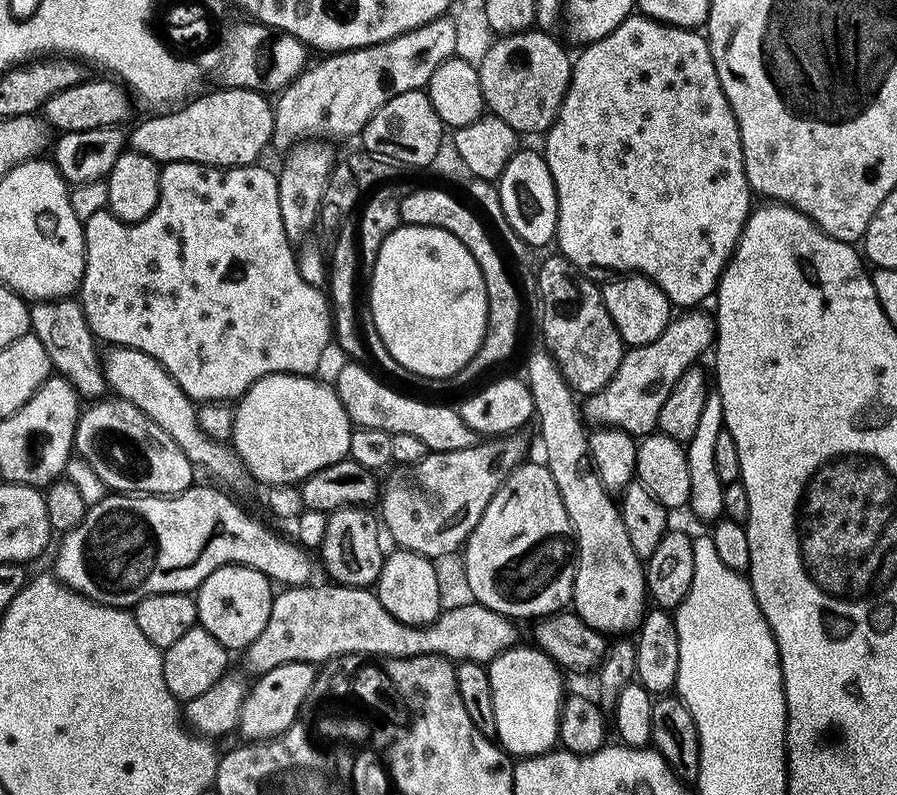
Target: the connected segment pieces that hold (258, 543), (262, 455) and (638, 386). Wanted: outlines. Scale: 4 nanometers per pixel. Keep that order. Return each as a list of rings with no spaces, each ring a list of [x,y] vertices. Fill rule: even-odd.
[[[193,486],[180,493],[179,496],[141,496],[139,494],[108,494],[100,502],[87,506],[82,522],[78,522],[78,526],[74,526],[74,530],[63,533],[59,537],[60,549],[56,552],[56,572],[55,579],[59,580],[68,588],[72,588],[75,592],[80,592],[88,600],[94,600],[98,604],[105,604],[111,608],[131,609],[139,600],[147,596],[153,596],[159,592],[187,592],[199,588],[201,582],[208,577],[214,570],[218,570],[227,564],[241,564],[242,566],[250,566],[254,570],[258,570],[262,574],[266,574],[268,579],[280,586],[302,587],[311,585],[312,578],[312,560],[307,551],[301,548],[299,544],[291,539],[283,540],[276,532],[271,532],[264,524],[259,524],[252,516],[247,516],[230,497],[227,491],[216,488],[199,488]]]
[[[276,372],[272,376],[255,380],[247,392],[239,397],[234,408],[236,418],[230,444],[253,481],[261,480],[264,484],[270,484],[269,486],[296,486],[307,481],[308,476],[314,475],[316,471],[337,464],[349,455],[354,425],[348,419],[335,387],[316,379],[320,378]]]
[[[684,310],[679,313],[666,326],[666,330],[662,330],[662,334],[658,334],[658,338],[654,338],[654,342],[650,342],[641,348],[628,348],[625,351],[622,362],[618,366],[618,370],[614,374],[614,378],[610,378],[610,382],[606,382],[606,386],[602,390],[598,390],[594,395],[587,397],[582,404],[582,416],[589,425],[607,426],[610,428],[620,428],[623,432],[629,432],[633,438],[643,438],[656,428],[658,422],[658,414],[662,410],[667,400],[673,399],[676,383],[684,376],[684,371],[703,354],[704,351],[711,349],[714,344],[716,335],[716,322],[711,315],[708,316],[704,310]]]

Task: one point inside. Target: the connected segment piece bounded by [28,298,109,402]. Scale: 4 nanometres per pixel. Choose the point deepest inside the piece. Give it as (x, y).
(60, 325)

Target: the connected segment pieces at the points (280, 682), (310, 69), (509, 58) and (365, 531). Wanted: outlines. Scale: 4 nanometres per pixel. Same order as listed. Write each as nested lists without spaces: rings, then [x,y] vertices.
[[[292,661],[275,666],[255,681],[256,685],[247,689],[244,705],[240,711],[239,735],[252,742],[268,742],[283,732],[289,731],[297,723],[296,715],[305,707],[308,691],[314,686],[317,669],[311,663]]]
[[[443,16],[420,28],[408,31],[398,38],[390,39],[386,43],[378,43],[372,47],[355,48],[348,52],[331,53],[323,57],[318,64],[309,65],[288,87],[284,89],[275,101],[273,112],[275,126],[272,131],[273,149],[289,151],[295,145],[307,141],[309,138],[322,140],[330,135],[334,138],[348,138],[361,135],[366,122],[381,109],[390,99],[398,94],[421,91],[428,85],[434,70],[442,62],[451,59],[455,50],[455,26],[449,17]]]
[[[541,30],[500,36],[493,40],[478,67],[487,111],[502,118],[517,134],[547,133],[568,93],[574,60],[554,36],[551,31]]]
[[[364,506],[354,508],[335,508],[328,513],[326,538],[318,549],[318,556],[324,559],[324,568],[328,571],[329,581],[346,587],[371,589],[382,574],[386,548],[380,545],[382,524],[375,511]]]

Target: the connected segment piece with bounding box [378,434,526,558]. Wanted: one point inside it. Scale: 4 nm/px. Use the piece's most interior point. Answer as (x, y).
(432, 507)

